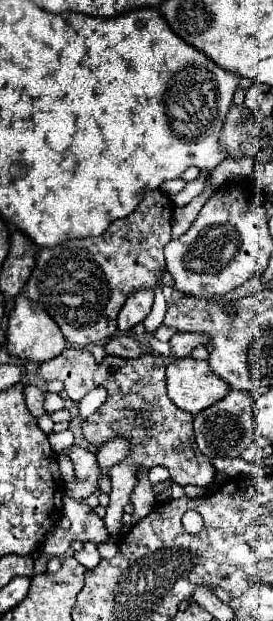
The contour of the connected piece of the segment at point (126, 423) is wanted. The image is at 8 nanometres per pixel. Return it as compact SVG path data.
M77 348L63 350L61 356L41 364L39 368L39 376L43 380L63 380L65 392L71 400L81 400L93 388L107 390L107 400L93 416L83 422L83 436L89 444L101 448L113 438L125 438L131 442L127 458L109 468L113 490L103 522L109 530L109 536L113 538L121 532L123 508L129 504L131 492L137 484L137 470L147 470L147 460L161 460L161 466L171 472L173 482L181 486L209 486L215 476L209 458L205 458L193 442L193 416L169 402L165 390L165 368L165 360L155 354L145 354L135 360L105 356L103 362L97 364L87 350Z

